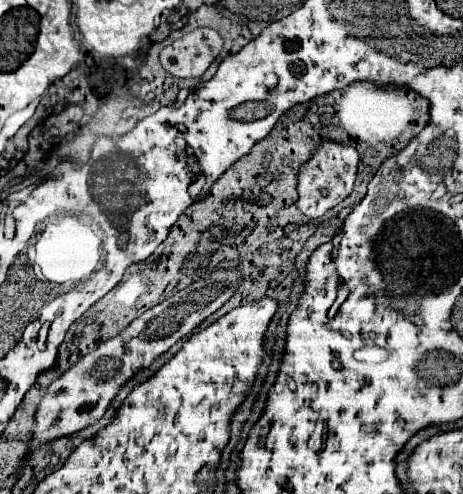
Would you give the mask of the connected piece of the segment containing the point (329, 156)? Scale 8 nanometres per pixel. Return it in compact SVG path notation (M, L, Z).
M325 139L325 143L317 143L313 149L313 155L299 167L297 173L297 207L303 215L309 219L321 217L327 209L343 201L351 191L357 175L357 151L353 145L347 143L333 143L331 139Z

